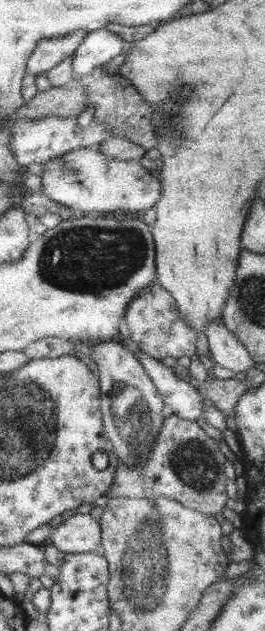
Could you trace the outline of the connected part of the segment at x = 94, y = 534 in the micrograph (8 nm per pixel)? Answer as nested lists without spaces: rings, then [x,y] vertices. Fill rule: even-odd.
[[[75,513],[65,518],[52,532],[49,543],[67,553],[95,553],[101,551],[102,526],[90,513]]]

